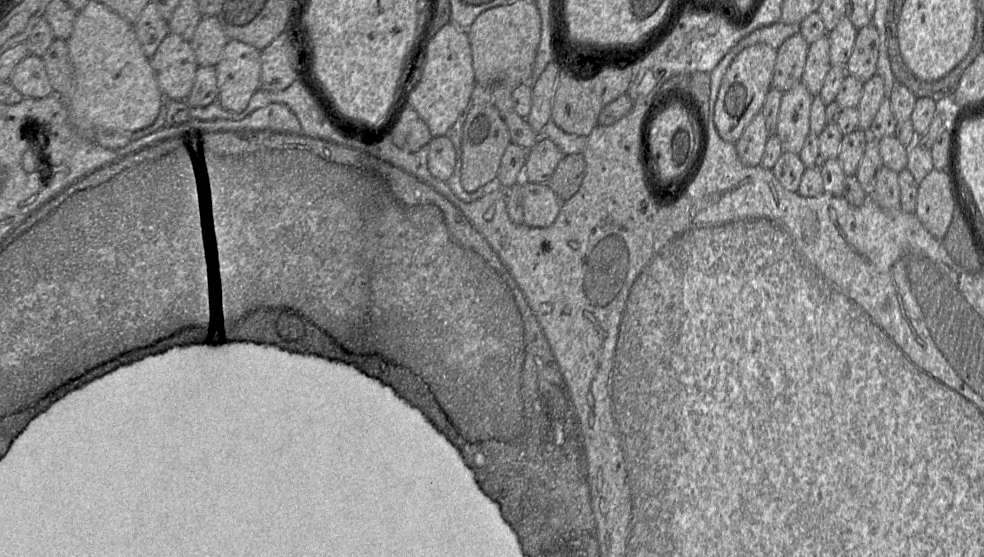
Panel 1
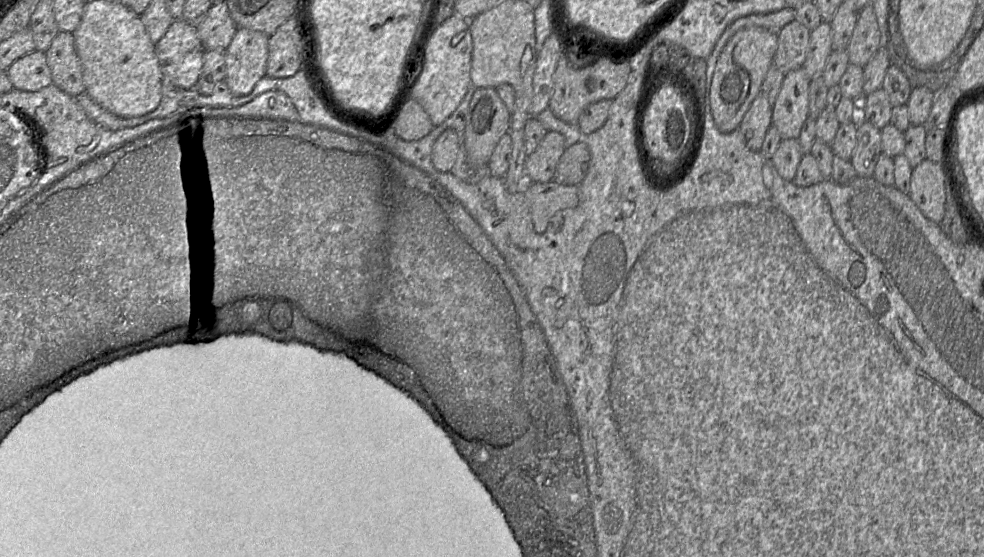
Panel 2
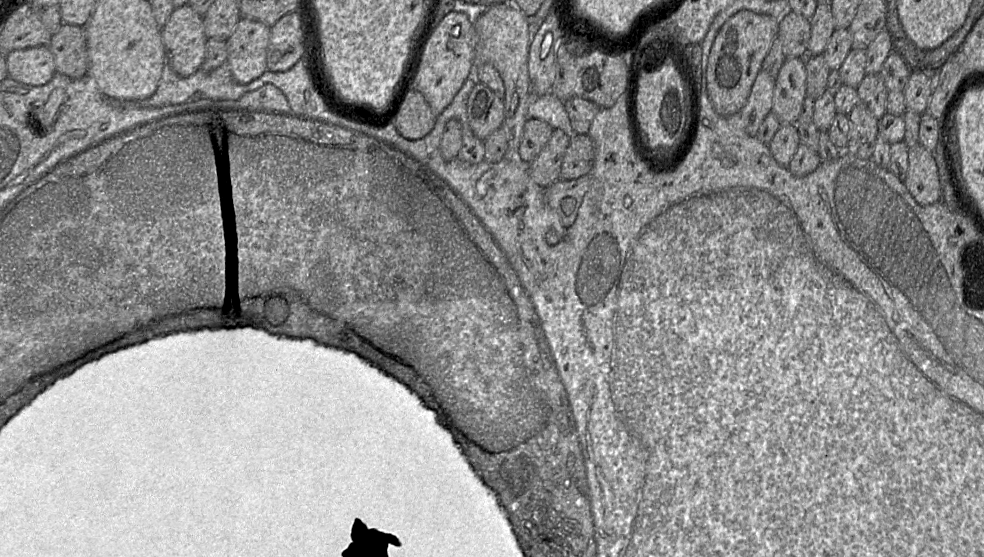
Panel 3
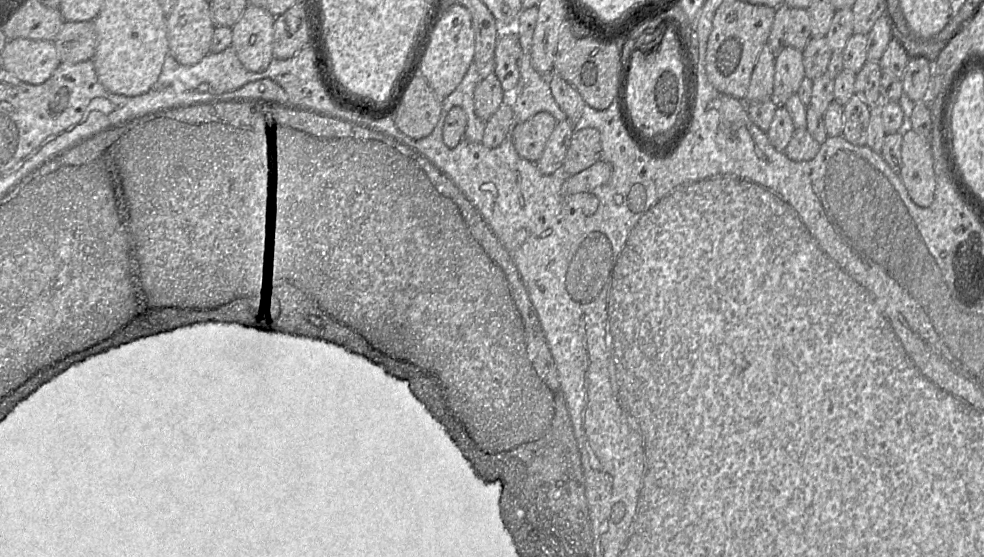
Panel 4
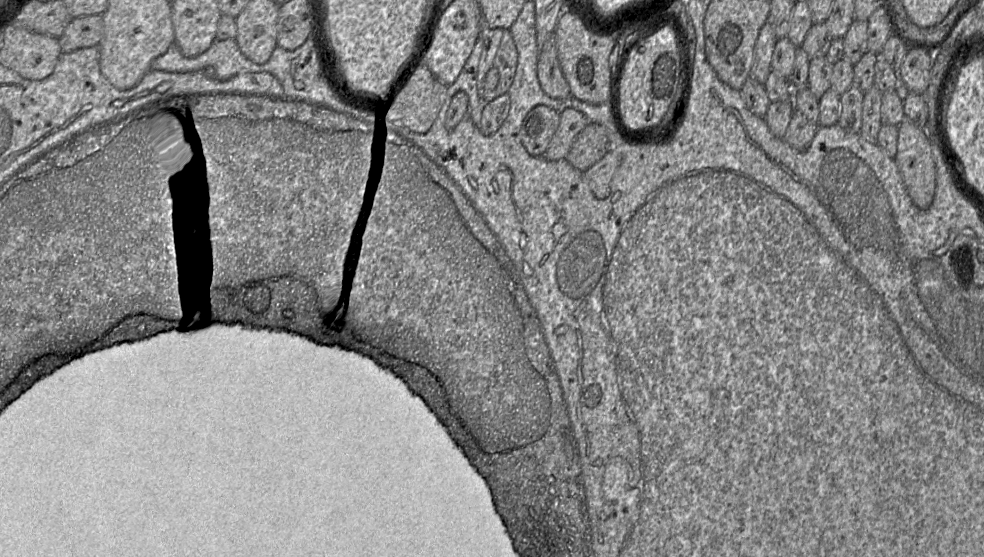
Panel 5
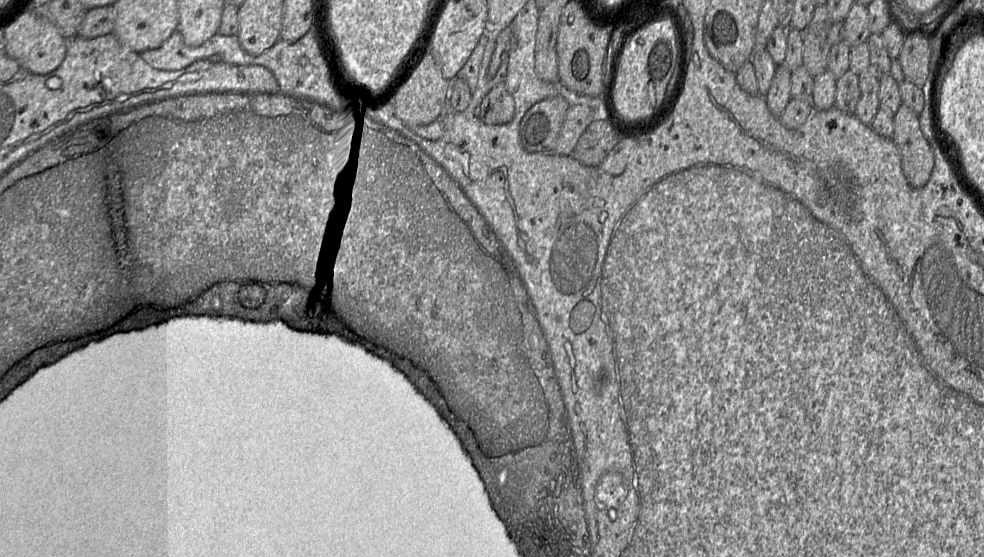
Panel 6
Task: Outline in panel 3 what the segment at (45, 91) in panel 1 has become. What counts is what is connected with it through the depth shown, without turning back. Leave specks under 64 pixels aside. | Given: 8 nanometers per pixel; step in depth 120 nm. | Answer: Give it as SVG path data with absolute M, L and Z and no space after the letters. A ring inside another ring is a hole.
M47 45L14 50L6 55L6 64L9 77L30 86L45 85L56 73Z

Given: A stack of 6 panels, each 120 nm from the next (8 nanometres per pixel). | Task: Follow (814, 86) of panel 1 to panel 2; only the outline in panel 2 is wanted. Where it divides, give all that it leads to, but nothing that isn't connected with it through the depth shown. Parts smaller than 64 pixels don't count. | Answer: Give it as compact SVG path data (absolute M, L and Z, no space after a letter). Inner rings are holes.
M823 21L810 31L808 51L802 68L810 77L822 74L826 60L832 51L830 23Z

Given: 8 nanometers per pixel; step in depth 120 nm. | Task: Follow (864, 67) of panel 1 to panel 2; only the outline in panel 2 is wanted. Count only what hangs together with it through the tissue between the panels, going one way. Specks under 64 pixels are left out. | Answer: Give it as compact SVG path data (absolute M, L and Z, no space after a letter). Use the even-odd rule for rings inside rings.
M872 4L863 8L846 48L849 63L864 67L880 48L881 33Z

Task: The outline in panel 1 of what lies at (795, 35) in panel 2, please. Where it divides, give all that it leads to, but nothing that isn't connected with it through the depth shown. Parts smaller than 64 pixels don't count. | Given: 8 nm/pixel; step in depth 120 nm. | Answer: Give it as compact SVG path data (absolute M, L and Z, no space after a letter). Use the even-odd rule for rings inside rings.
M800 32L781 44L777 49L771 87L783 93L801 81L807 50L808 44Z

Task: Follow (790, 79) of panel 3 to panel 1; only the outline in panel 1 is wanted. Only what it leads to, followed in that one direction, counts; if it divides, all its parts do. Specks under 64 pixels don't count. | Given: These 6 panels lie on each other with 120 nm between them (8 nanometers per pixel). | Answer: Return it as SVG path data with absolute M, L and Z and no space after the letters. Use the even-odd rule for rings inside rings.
M800 81L783 92L776 134L783 152L800 154L810 133L810 113L813 96Z

